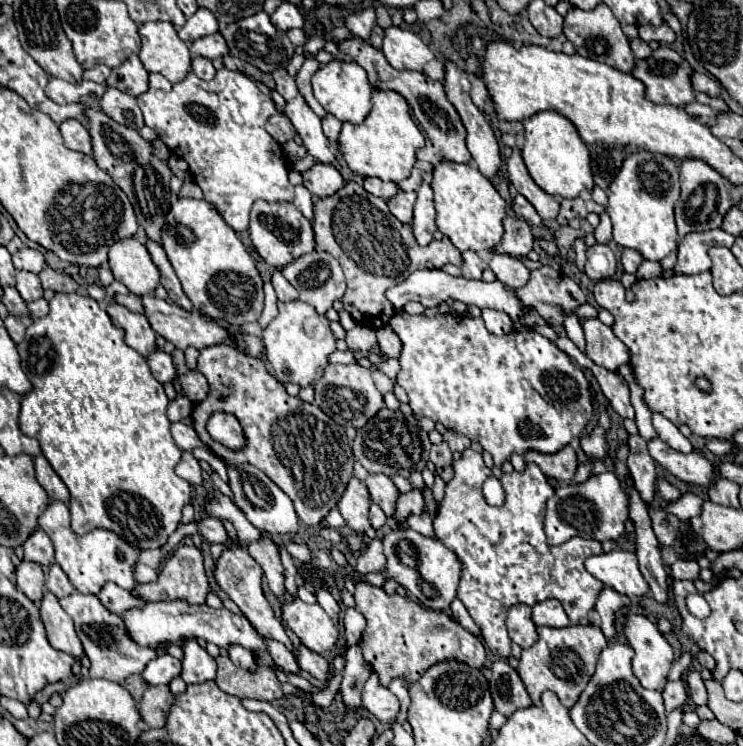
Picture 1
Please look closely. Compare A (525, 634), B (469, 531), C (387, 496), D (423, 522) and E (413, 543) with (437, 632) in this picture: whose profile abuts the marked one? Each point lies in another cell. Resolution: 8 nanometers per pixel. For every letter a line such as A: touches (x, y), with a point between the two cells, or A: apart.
A: apart
B: touches (482, 641)
C: apart
D: apart
E: touches (426, 606)

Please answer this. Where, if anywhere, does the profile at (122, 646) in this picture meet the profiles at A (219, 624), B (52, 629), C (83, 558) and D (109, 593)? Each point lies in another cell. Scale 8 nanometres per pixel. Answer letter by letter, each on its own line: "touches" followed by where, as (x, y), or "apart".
A: touches (133, 636)
B: touches (73, 624)
C: touches (85, 593)
D: touches (107, 607)

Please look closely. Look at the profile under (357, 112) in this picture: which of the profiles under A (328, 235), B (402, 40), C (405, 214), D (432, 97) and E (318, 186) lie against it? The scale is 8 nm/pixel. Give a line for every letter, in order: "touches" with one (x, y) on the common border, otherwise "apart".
A: apart
B: apart
C: apart
D: touches (366, 73)
E: apart

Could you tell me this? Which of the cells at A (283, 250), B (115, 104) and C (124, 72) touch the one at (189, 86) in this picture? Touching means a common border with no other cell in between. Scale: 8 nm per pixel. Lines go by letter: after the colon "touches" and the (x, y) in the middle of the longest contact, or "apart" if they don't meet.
A: touches (268, 201)
B: touches (140, 110)
C: touches (147, 86)

